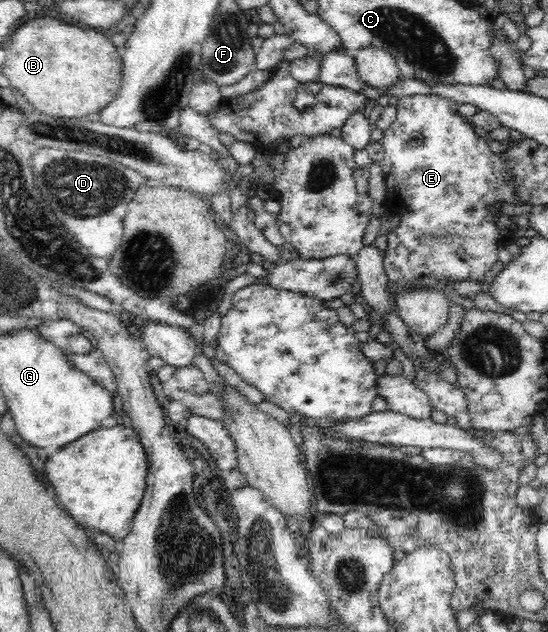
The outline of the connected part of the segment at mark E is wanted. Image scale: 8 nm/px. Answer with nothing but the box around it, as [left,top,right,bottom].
[380,95,517,302]

